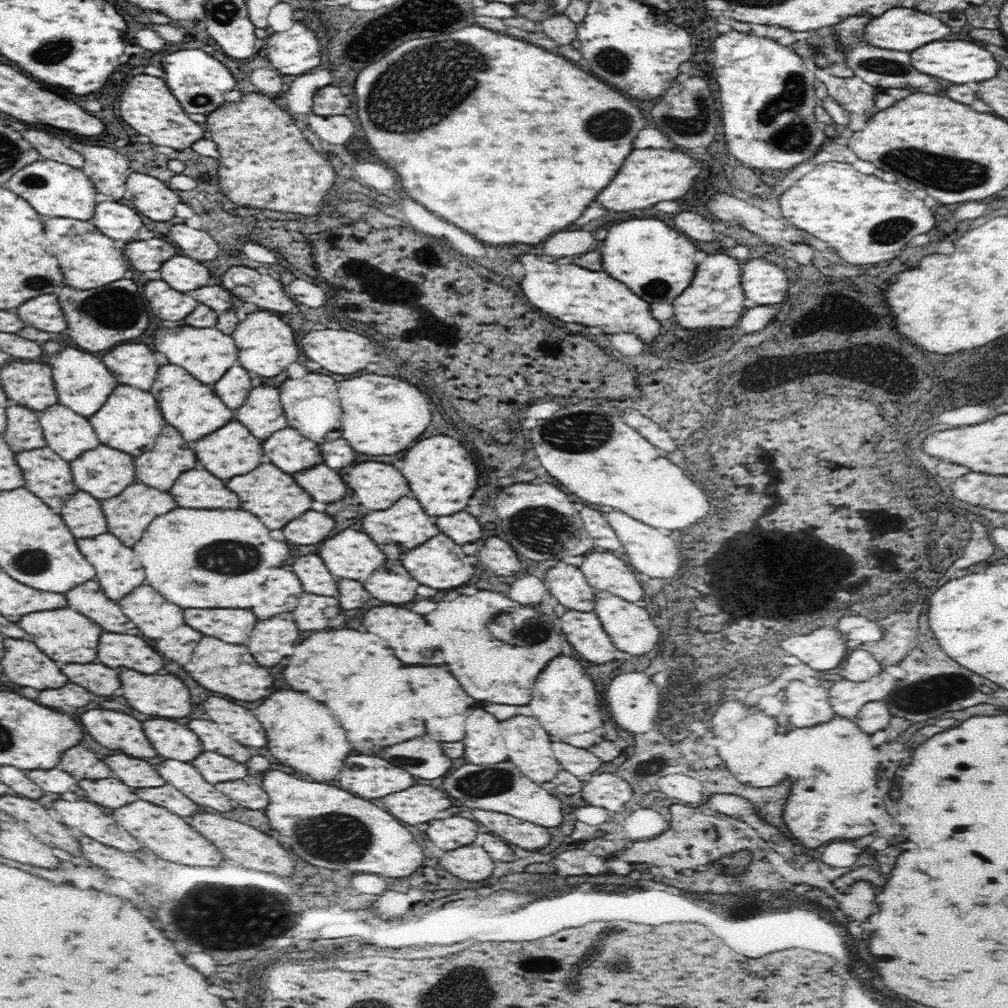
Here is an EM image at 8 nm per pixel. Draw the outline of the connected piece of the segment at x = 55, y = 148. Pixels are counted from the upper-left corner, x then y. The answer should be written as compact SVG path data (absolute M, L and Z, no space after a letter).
M38 128L24 130L22 136L42 154L42 160L62 162L62 164L68 164L68 166L78 168L78 170L84 168L84 156L78 154L78 152L74 152L72 148L66 148L60 138L46 134L46 130L44 132L38 130Z

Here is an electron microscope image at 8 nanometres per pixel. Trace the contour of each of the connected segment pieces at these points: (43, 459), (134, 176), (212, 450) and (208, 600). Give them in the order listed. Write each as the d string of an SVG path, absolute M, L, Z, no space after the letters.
M48 446L18 452L16 462L26 480L24 488L42 498L56 514L60 514L66 500L78 492L72 482L70 464Z
M140 172L128 174L124 198L130 200L132 206L136 206L134 210L138 214L144 214L154 222L172 220L176 216L174 212L176 204L182 202L182 198L176 194L174 188L168 188L160 180Z
M232 420L230 424L226 424L220 430L214 430L210 436L204 436L196 442L190 444L196 452L198 464L202 468L206 468L210 474L214 474L216 478L228 482L234 476L242 476L248 474L252 470L256 470L260 464L268 464L268 456L264 454L264 442L256 436L252 436L250 430L246 430L238 420Z
M176 508L156 516L132 548L146 572L146 586L156 588L168 602L180 608L252 608L258 598L244 598L244 572L280 568L288 558L288 546L270 536L270 530L248 510L192 510Z

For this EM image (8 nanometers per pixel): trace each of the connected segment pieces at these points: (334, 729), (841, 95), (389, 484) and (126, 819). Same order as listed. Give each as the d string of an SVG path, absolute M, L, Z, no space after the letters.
M278 690L258 706L254 714L266 730L270 754L278 758L280 764L310 774L314 782L334 780L342 772L344 760L350 754L350 744L344 736L344 728L324 704L292 690Z
M816 66L814 72L816 72L818 80L828 86L828 94L846 112L854 112L854 114L860 114L864 118L874 116L874 112L870 110L874 106L874 96L884 92L884 88L876 88L858 76L852 76L852 78L832 76L828 68L820 68L820 66Z
M362 462L354 468L348 468L342 478L348 488L354 490L360 504L370 510L382 512L402 496L414 496L402 474L390 464Z
M136 800L132 804L126 804L124 808L112 810L114 820L118 820L120 826L124 826L132 838L136 838L144 848L160 856L162 860L168 860L172 864L182 864L182 866L216 866L224 854L218 852L218 848L208 842L202 834L198 834L184 818L178 814L160 808L158 804L146 802L146 800Z

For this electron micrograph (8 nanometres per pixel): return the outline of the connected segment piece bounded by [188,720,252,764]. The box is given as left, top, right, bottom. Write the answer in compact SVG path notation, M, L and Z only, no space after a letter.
M192 720L188 724L188 728L200 736L200 740L204 744L204 752L218 752L236 762L244 762L244 764L246 764L246 760L252 758L250 748L244 748L242 744L234 742L210 720Z

